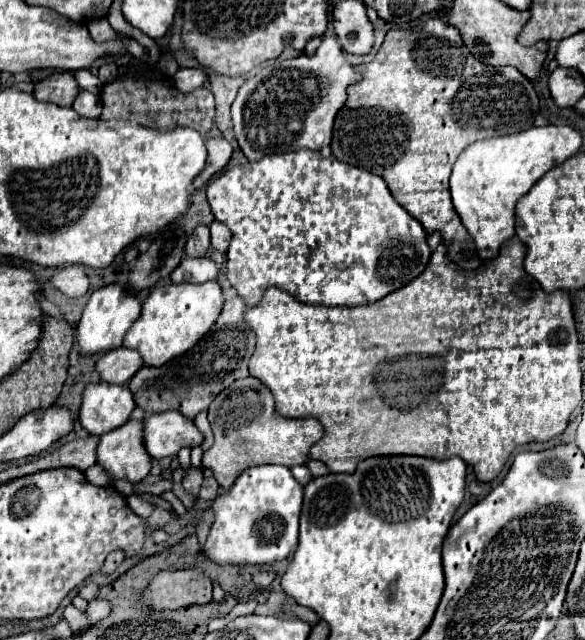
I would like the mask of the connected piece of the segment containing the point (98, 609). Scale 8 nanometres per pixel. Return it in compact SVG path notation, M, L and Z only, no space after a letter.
M93 599L87 609L85 609L85 615L89 617L91 623L97 623L99 619L103 619L107 613L111 611L111 605L107 601L101 601L101 599Z

